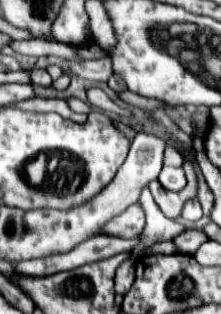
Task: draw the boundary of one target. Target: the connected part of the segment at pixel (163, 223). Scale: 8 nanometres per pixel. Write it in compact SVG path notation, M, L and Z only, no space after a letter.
M148 186L142 188L142 194L140 194L140 200L138 200L138 202L142 204L144 212L146 212L146 228L144 228L144 232L142 232L142 236L140 236L140 244L136 244L136 246L132 248L132 254L134 254L134 256L142 256L146 248L154 246L154 244L158 244L158 242L168 242L168 240L172 240L174 236L178 236L180 232L188 230L188 226L184 226L184 224L180 224L180 222L174 222L174 220L166 218L166 216L160 212L160 208L156 206L156 202L154 202Z

